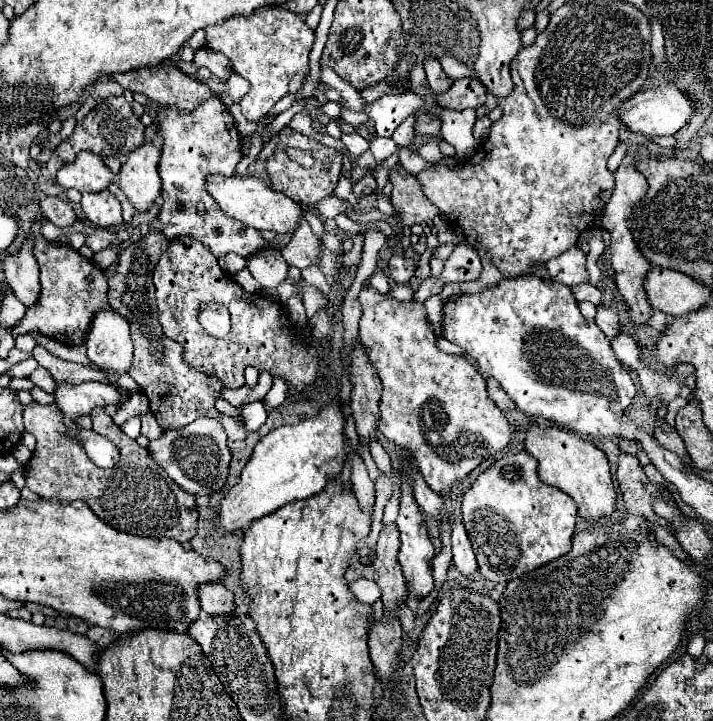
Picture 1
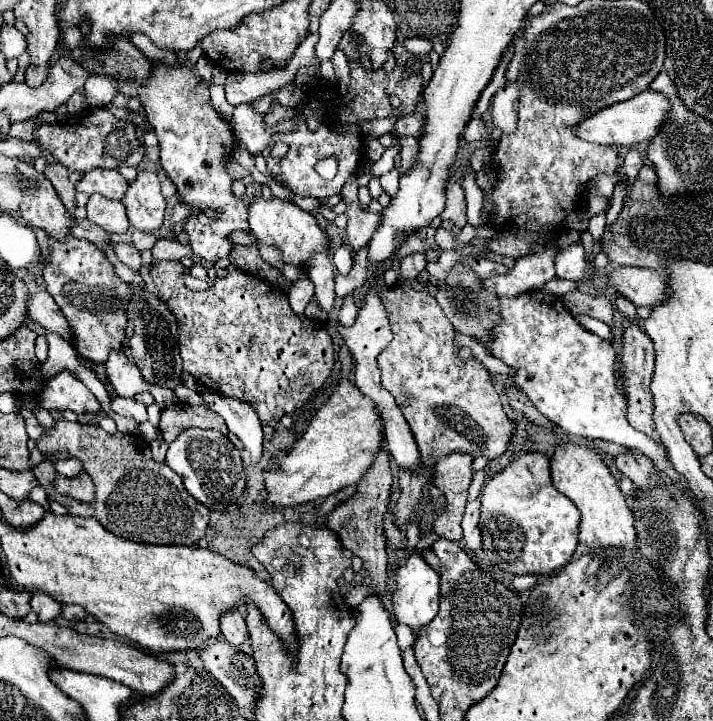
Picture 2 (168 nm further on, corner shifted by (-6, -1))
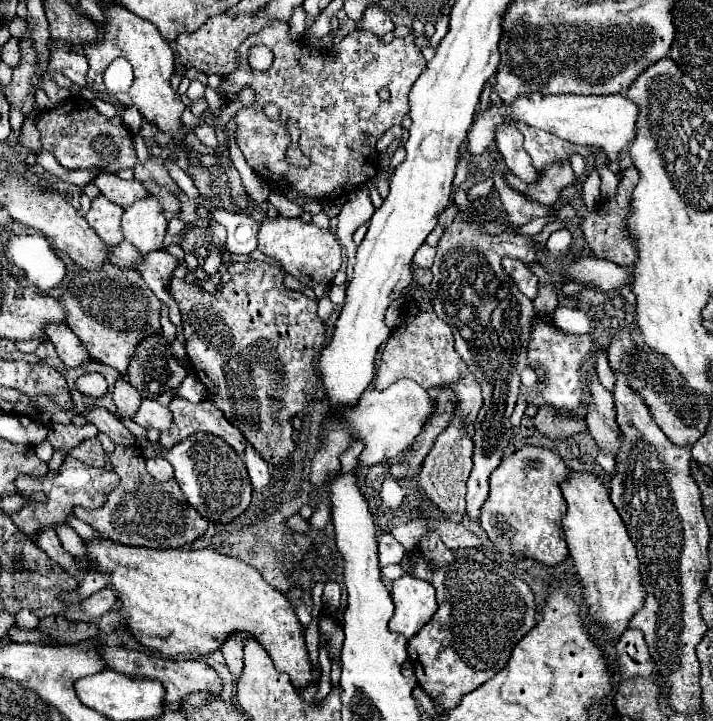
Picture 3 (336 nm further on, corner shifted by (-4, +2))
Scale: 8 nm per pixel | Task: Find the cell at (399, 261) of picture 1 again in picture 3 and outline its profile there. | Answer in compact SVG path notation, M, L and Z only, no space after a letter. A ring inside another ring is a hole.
M423 244L413 256L413 264L419 266L419 268L431 268L433 258L435 258L435 248L431 248L429 244Z

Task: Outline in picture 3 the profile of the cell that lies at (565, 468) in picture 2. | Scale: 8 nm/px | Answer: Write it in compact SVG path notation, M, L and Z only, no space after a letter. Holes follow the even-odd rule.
M571 470L567 480L561 484L561 490L569 506L561 524L569 544L569 554L575 560L577 574L583 582L583 596L589 604L589 614L611 636L619 638L627 630L629 618L643 606L645 600L635 546L609 498L607 486L597 474Z

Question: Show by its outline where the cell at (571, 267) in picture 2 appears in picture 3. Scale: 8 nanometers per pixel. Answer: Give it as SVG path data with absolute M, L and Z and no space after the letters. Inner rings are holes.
M557 230L547 240L547 254L553 260L561 260L567 254L569 246L571 246L571 234L569 234L569 230Z

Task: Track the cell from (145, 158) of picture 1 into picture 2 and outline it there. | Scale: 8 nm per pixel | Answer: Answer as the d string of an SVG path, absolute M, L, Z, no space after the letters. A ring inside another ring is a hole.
M139 171L137 179L129 185L123 203L133 229L153 233L159 231L159 227L163 225L165 199L161 195L161 183L157 173Z

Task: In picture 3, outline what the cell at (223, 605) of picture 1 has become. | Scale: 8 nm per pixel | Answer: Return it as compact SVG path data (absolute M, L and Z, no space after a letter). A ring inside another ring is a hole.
M229 634L227 642L221 646L225 662L231 670L231 674L237 678L243 670L243 636L241 634Z

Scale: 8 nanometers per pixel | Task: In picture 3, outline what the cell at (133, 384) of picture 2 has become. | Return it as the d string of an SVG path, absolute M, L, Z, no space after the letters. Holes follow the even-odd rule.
M121 376L115 382L113 402L117 406L117 416L131 418L137 412L137 406L141 404L141 394L137 394L137 390L133 390L133 384L127 382L125 376Z

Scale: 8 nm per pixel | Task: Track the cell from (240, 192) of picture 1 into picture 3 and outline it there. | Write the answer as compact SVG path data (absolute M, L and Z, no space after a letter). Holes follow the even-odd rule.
M277 214L275 218L263 216L259 224L259 250L265 256L281 262L287 274L295 276L303 286L315 286L317 282L331 284L341 266L341 244L333 230L323 230L313 222L303 222L297 218L285 218Z

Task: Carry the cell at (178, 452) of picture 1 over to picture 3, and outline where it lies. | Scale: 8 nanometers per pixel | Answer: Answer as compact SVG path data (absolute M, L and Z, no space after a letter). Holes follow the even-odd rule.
M191 434L189 438L177 442L173 448L163 450L163 458L173 466L175 480L181 486L185 498L193 508L207 518L209 524L225 524L233 522L235 516L245 514L249 508L253 486L249 482L249 474L245 464L235 454L235 450L221 438L213 434ZM227 490L227 496L225 496Z

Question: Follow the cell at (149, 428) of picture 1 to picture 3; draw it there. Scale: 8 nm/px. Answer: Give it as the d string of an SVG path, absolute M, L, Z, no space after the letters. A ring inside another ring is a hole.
M153 456L147 460L147 470L149 474L155 478L155 480L169 480L173 478L173 468L167 460L159 458L159 456Z

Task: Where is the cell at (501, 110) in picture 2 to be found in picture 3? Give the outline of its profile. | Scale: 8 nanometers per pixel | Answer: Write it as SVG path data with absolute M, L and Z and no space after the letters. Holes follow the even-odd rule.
M505 120L501 126L497 126L497 150L503 156L503 162L511 172L515 172L521 180L525 182L535 182L537 180L537 170L531 166L529 154L523 150L523 136L519 134L517 126Z

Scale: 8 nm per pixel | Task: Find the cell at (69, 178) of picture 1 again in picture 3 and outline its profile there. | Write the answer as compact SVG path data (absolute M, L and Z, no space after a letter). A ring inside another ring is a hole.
M111 172L97 174L93 184L101 190L101 194L107 200L111 200L111 202L115 202L115 204L119 204L123 208L127 208L135 200L141 200L141 198L147 196L147 190L145 190L145 186L141 182L137 182L137 180L123 180L117 174L111 174Z

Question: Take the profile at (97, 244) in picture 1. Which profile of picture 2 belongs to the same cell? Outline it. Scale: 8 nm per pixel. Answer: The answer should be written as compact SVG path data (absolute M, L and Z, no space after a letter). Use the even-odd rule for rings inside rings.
M115 243L113 251L119 257L119 261L123 261L127 267L131 267L133 271L141 271L141 267L143 267L141 253L133 245L129 245L129 243Z

